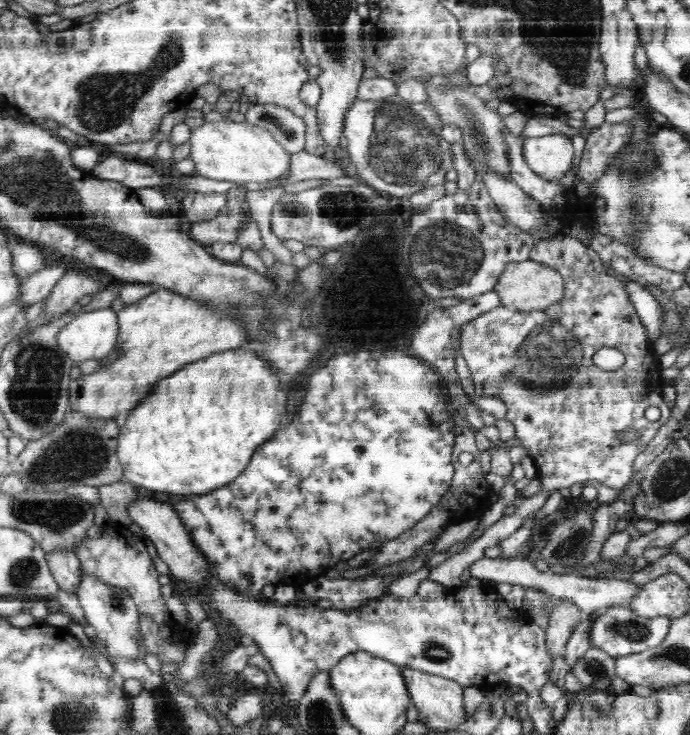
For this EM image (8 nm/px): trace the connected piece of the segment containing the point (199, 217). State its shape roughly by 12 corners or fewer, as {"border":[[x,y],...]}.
{"border":[[190,192],[183,199],[184,223],[216,219],[228,194]]}

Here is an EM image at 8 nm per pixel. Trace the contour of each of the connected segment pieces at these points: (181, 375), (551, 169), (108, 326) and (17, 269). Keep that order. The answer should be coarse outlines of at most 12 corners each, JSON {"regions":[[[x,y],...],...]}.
{"regions":[[[252,350],[160,380],[121,420],[144,492],[232,482],[282,428],[286,394]],[[572,138],[523,140],[525,164],[555,183],[572,168]],[[112,308],[82,313],[55,340],[74,364],[109,359],[117,341]],[[5,230],[12,270],[24,278],[43,267],[42,252]]]}

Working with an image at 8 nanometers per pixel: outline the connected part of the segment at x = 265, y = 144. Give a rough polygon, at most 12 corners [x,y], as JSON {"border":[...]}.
{"border":[[248,121],[203,122],[190,138],[197,175],[268,183],[291,165]]}

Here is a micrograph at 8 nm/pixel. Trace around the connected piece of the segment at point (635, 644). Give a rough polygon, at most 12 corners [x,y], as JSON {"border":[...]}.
{"border":[[628,606],[592,615],[590,644],[620,658],[660,646],[670,617]]}

